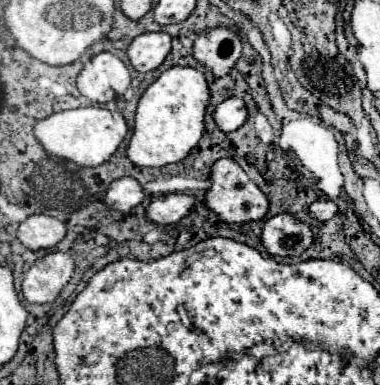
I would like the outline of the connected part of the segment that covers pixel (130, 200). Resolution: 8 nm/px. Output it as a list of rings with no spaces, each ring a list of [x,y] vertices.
[[[122,177],[122,179],[112,181],[106,193],[108,207],[122,213],[134,211],[134,207],[140,205],[142,201],[144,201],[144,191],[134,177]]]

